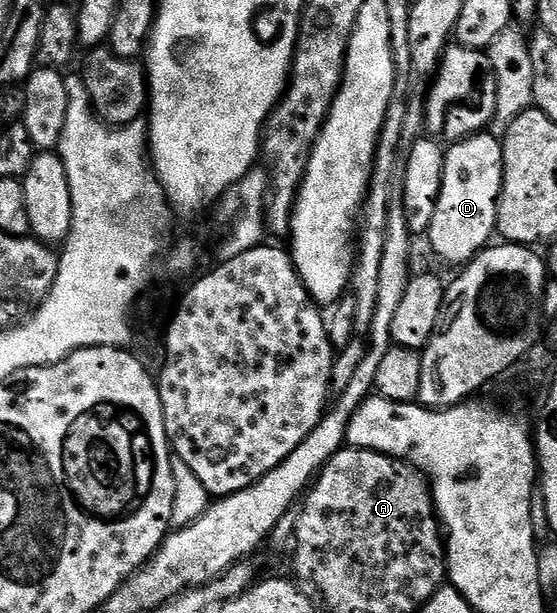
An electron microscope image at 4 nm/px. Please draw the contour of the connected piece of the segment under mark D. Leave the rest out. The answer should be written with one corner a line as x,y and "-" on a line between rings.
489,130
478,132
476,136
458,140
445,148
443,182
427,241
434,254
449,264
468,264
494,239
497,231
497,199
503,186
503,150
501,140
492,134

